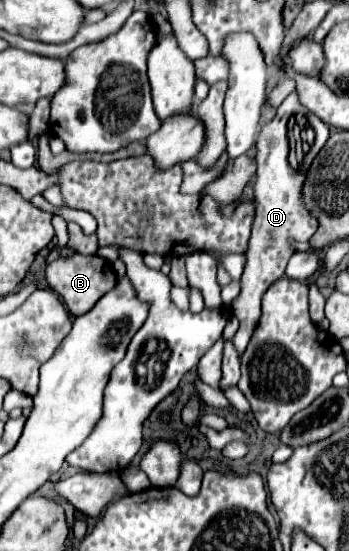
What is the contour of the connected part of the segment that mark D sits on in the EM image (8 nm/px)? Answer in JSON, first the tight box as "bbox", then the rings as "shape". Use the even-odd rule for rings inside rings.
{"bbox":[231,90,329,354],"shape":[[[295,90],[283,100],[283,104],[277,110],[277,116],[269,124],[265,124],[259,132],[257,174],[255,174],[255,186],[253,186],[255,220],[251,226],[249,248],[245,252],[245,268],[241,274],[241,292],[231,302],[233,316],[241,324],[235,338],[233,338],[233,344],[239,354],[245,352],[245,348],[251,340],[251,334],[255,332],[255,328],[259,324],[261,298],[263,298],[265,290],[285,274],[287,260],[295,252],[287,240],[293,236],[295,240],[307,242],[311,238],[311,234],[317,230],[317,220],[311,214],[307,214],[307,210],[303,208],[301,186],[303,186],[303,178],[305,178],[307,168],[311,166],[317,152],[325,146],[327,138],[329,138],[329,126],[321,118],[311,114],[311,110],[307,110],[299,102],[299,96]],[[293,116],[295,118],[299,116],[299,120],[305,120],[305,148],[303,148],[303,158],[297,160],[297,166],[293,166],[289,162],[291,148],[289,148],[289,138],[287,138],[287,124],[289,124],[289,118],[293,118]]]}

